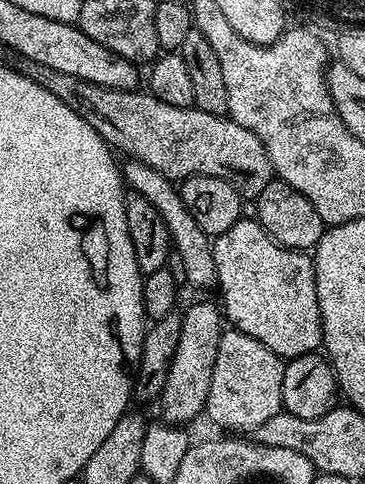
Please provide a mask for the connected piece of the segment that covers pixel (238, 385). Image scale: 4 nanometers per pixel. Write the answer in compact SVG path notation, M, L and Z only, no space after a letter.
M231 328L221 336L221 344L217 348L217 364L213 364L213 384L209 384L209 400L207 401L206 417L211 417L227 432L254 432L258 426L265 424L273 416L283 410L281 396L281 380L283 379L284 359L279 358L261 340L253 340L253 336L245 336L245 332Z

